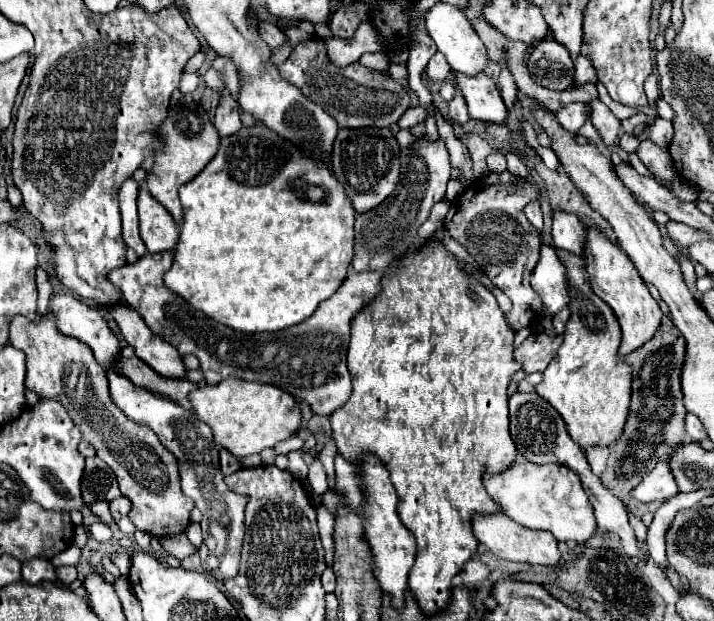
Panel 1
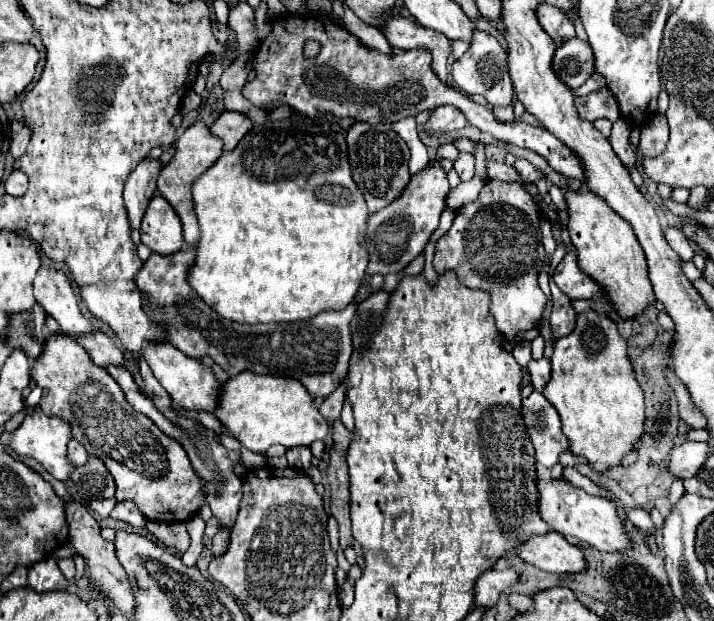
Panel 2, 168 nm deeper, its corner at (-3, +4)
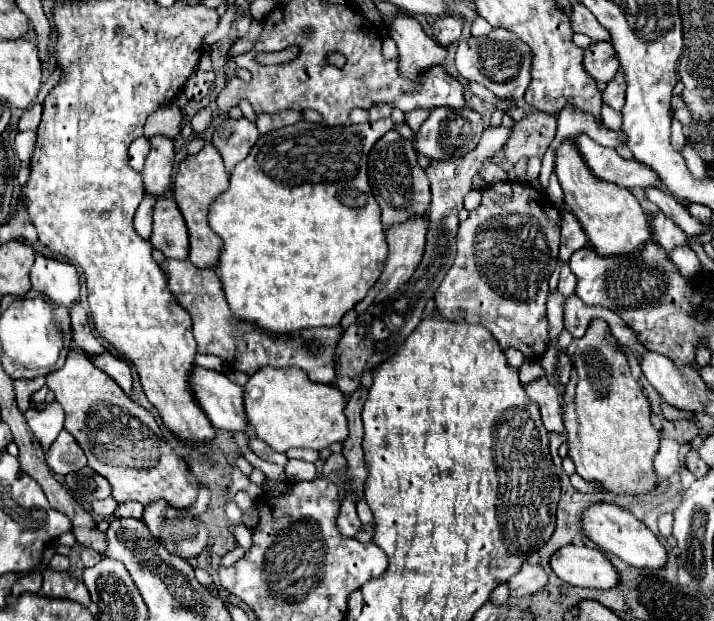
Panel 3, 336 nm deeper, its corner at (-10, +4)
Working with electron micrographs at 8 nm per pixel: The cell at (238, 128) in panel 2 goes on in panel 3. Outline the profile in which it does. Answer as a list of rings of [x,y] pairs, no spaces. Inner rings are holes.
[[[226,115],[222,119],[222,123],[216,125],[212,143],[218,147],[228,173],[232,171],[232,167],[236,163],[240,163],[248,155],[248,151],[252,149],[252,145],[256,143],[258,137],[260,137],[260,133],[258,133],[256,123],[248,121],[246,117],[230,119]]]

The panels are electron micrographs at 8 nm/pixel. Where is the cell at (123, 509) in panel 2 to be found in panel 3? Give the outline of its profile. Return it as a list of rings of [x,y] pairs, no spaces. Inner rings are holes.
[[[136,501],[122,503],[122,505],[118,505],[118,509],[116,509],[116,515],[118,515],[118,517],[142,519],[142,513],[144,513],[144,505],[140,505],[140,503],[136,503]]]

